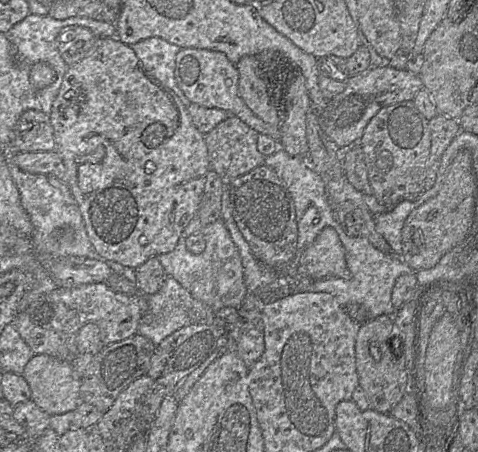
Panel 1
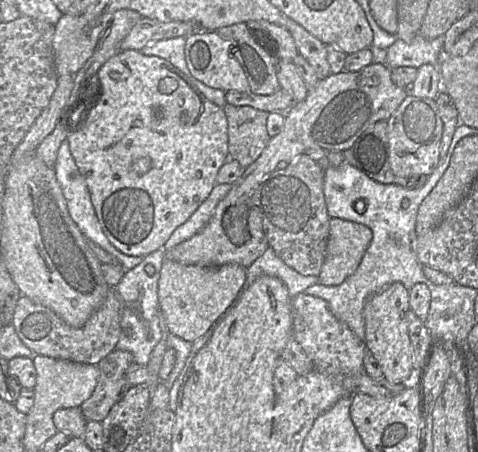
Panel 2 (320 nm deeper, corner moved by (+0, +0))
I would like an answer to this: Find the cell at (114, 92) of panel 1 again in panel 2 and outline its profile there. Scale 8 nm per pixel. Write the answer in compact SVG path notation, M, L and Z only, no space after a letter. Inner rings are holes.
M134 49L119 51L101 66L95 84L90 88L85 99L84 94L81 95L76 107L72 107L72 114L68 118L77 113L79 106L81 106L80 114L74 117L74 119L77 117L77 120L73 120L73 125L68 128L66 141L75 165L89 190L101 229L111 245L121 253L128 256L145 257L166 243L175 229L185 223L206 200L215 186L219 169L229 159L228 122L224 109L209 101L169 61L157 56L146 56L141 51Z

